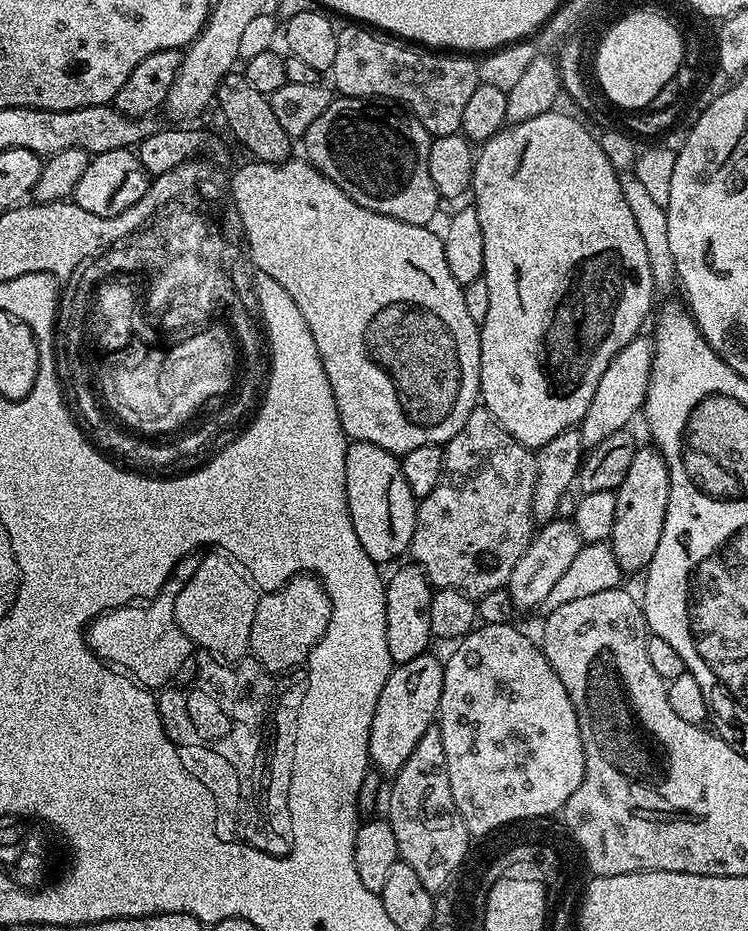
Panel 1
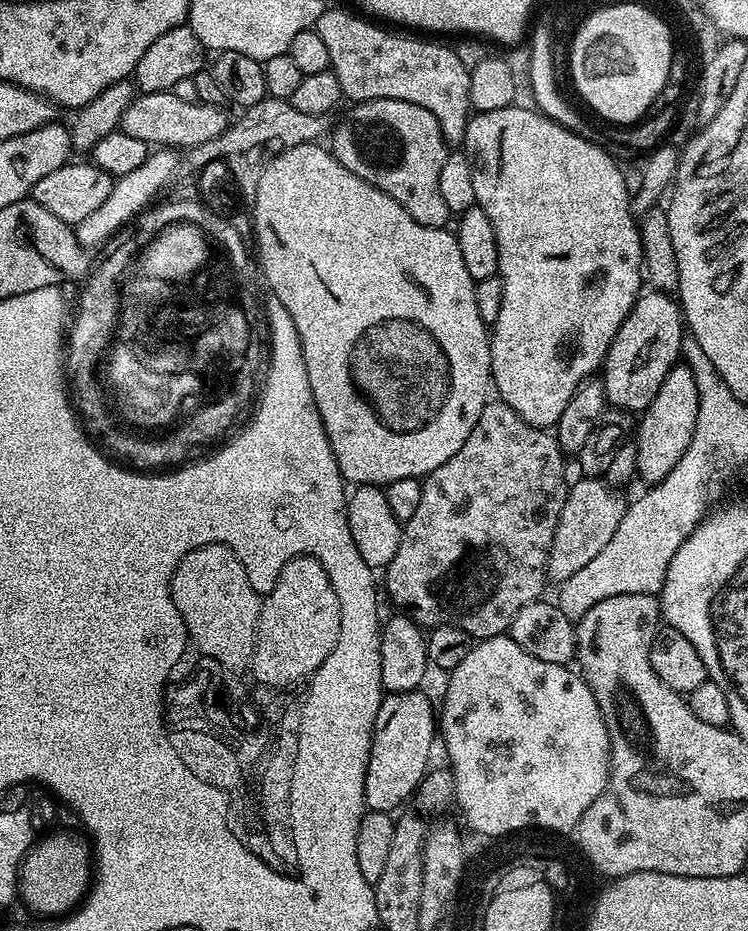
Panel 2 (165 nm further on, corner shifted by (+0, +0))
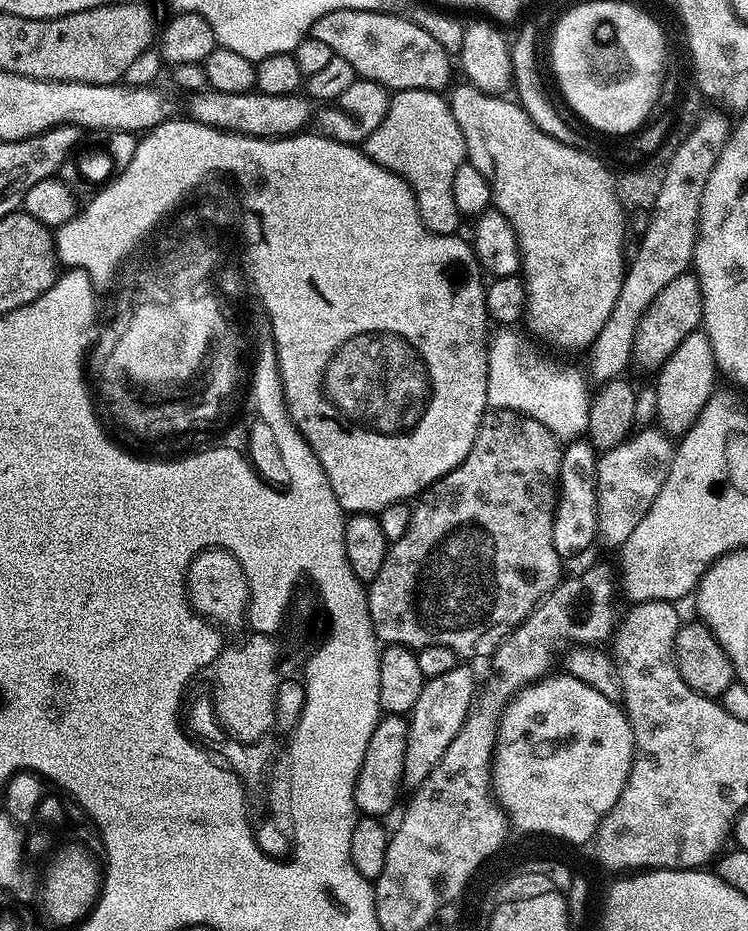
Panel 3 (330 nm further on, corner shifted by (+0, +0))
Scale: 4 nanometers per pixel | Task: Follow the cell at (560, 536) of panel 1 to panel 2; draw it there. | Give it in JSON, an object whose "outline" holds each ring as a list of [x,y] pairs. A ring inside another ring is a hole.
{"outline":[[[586,478],[569,487],[560,521],[554,530],[552,551],[548,554],[548,574],[553,581],[563,582],[570,574],[578,574],[578,570],[582,570],[582,566],[591,562],[606,547],[606,542],[614,538],[614,530],[618,530],[626,507],[626,500],[619,494],[600,478]]]}

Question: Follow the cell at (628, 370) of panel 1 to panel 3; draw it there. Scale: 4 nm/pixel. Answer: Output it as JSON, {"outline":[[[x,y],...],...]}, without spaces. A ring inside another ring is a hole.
{"outline":[[[692,270],[678,274],[678,278],[674,278],[674,282],[666,285],[659,292],[658,298],[650,302],[646,314],[642,316],[636,335],[635,359],[641,360],[644,364],[653,364],[653,366],[663,364],[668,355],[682,342],[682,338],[686,338],[686,334],[697,331],[703,323],[704,303],[700,279]]]}

